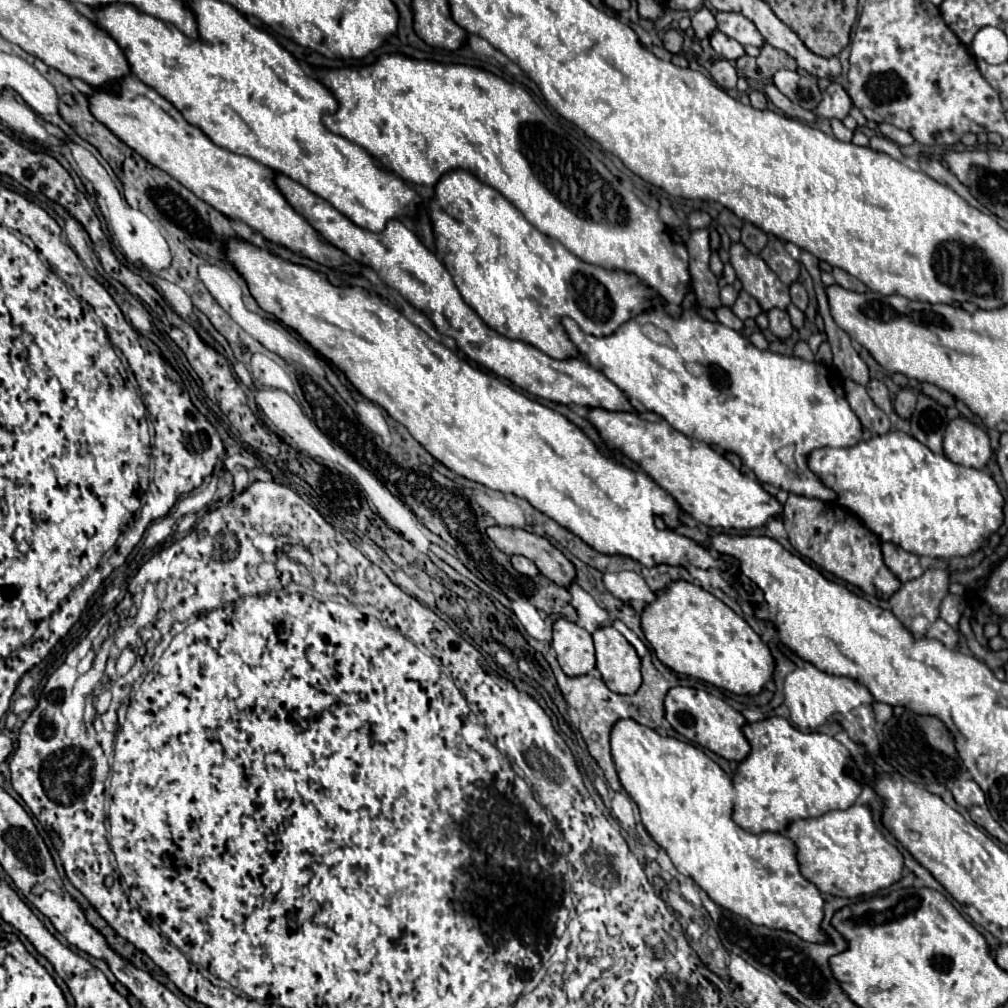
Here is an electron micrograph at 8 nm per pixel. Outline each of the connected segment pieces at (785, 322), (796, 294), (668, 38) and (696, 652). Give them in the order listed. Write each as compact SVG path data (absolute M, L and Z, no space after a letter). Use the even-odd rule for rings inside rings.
M769 310L767 312L769 316L769 330L777 336L777 338L789 338L791 332L793 332L793 326L789 322L789 314L785 310Z
M793 282L789 286L789 292L791 292L791 302L799 308L799 310L805 310L807 308L807 292L803 288L801 282Z
M671 29L666 32L663 42L664 48L672 54L679 54L683 47L683 37L678 31Z
M677 580L645 606L641 628L657 658L675 670L735 694L759 694L771 680L775 660L751 626L707 590Z

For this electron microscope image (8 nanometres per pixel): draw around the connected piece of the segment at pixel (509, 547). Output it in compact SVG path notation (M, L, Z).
M501 526L487 528L487 536L495 542L495 546L501 552L509 556L521 554L533 560L541 570L541 574L547 576L557 586L569 588L573 584L575 566L547 538L521 528L501 528Z

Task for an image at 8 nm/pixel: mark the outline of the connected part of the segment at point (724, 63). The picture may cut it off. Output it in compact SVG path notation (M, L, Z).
M715 60L709 74L723 90L735 88L735 84L737 84L737 70L735 70L733 62L729 62L729 60Z

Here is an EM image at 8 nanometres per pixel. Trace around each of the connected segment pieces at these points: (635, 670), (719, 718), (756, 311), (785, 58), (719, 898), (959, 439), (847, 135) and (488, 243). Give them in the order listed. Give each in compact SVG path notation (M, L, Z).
M601 626L593 632L597 670L609 690L617 694L635 694L641 686L641 662L635 648L613 626Z
M685 686L669 688L665 696L665 718L677 734L685 736L689 742L699 744L727 760L741 762L751 750L747 738L741 732L745 718L737 710L733 710L727 702L723 702L721 698L715 698L705 690L685 688Z
M739 292L739 298L737 298L737 302L733 304L731 310L741 320L745 320L745 318L757 318L761 314L761 308L759 308L757 300L751 298L747 292Z
M765 42L765 46L759 48L757 58L739 58L737 70L751 80L769 80L777 70L789 68L797 70L797 62L783 50L777 50Z
M631 718L617 720L613 724L609 740L621 786L639 806L641 822L649 836L667 852L667 856L681 874L693 878L713 902L727 910L733 910L735 914L751 920L753 924L795 932L807 942L827 940L825 932L821 932L819 928L823 920L825 896L817 890L817 886L813 886L801 876L793 842L779 832L751 834L733 822L731 812L735 792L731 778L709 756L705 756L703 750L671 736L659 736L655 730L641 726Z
M955 418L949 422L943 438L943 452L951 462L977 470L985 468L993 454L985 430L965 418Z
M831 120L831 128L833 128L835 138L841 140L841 142L849 142L853 138L853 132L849 128L845 128L841 120Z
M457 168L439 178L435 184L435 196L429 202L429 210L437 254L441 254L443 264L453 276L463 300L485 320L487 326L499 334L513 340L523 340L543 350L551 358L579 358L577 348L573 342L569 342L561 326L563 316L571 316L587 334L609 336L637 312L663 304L663 298L653 288L645 286L635 274L587 264L571 254L561 242L541 234L501 192L483 184L467 170Z

